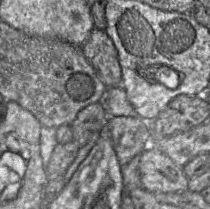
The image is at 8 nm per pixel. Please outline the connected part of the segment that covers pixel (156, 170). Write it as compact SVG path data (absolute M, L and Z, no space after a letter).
M148 146L140 154L142 187L151 193L187 191L189 178L182 167L159 149Z

